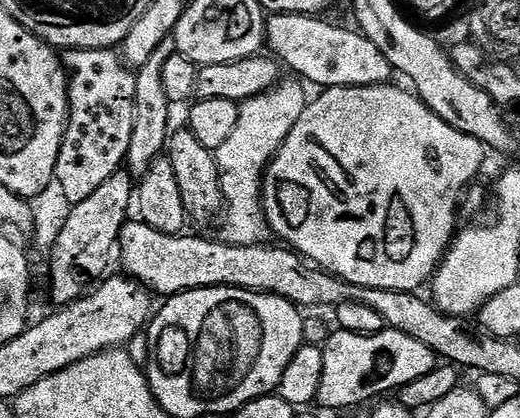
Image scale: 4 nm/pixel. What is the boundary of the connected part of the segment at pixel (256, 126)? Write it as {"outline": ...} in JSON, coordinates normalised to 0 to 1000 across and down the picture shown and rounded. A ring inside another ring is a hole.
{"outline":[[[538,194],[519,208],[513,225],[460,249],[456,309],[448,309],[440,337],[433,337],[433,347],[425,347],[425,356],[413,364],[433,488],[433,512],[425,524],[427,579],[496,591],[512,574],[506,569],[517,562],[513,522],[506,507],[506,411],[540,356],[548,328],[556,328],[563,299],[571,299],[571,280],[587,270],[594,244],[592,211],[581,196],[565,196]]]}

